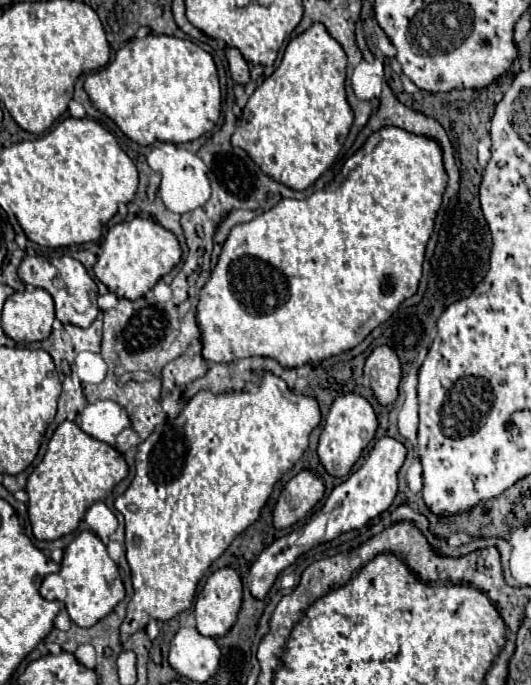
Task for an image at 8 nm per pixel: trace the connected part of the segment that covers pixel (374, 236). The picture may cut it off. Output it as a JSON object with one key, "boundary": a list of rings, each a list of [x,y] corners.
{"boundary":[[[381,127],[365,141],[365,145],[353,157],[347,159],[341,173],[331,183],[327,183],[325,189],[315,191],[309,199],[301,199],[301,201],[281,199],[275,207],[255,217],[253,221],[235,225],[223,245],[219,263],[213,269],[209,283],[201,289],[201,295],[199,295],[197,321],[203,333],[203,351],[201,351],[203,357],[213,363],[231,363],[235,359],[269,355],[279,363],[285,363],[285,367],[301,367],[305,363],[317,363],[317,361],[329,359],[333,355],[339,355],[359,345],[377,325],[385,323],[405,299],[415,295],[417,283],[421,279],[421,263],[425,257],[425,247],[433,233],[435,217],[441,207],[445,187],[447,187],[447,173],[443,165],[443,151],[435,139],[401,131],[399,127]]]}

